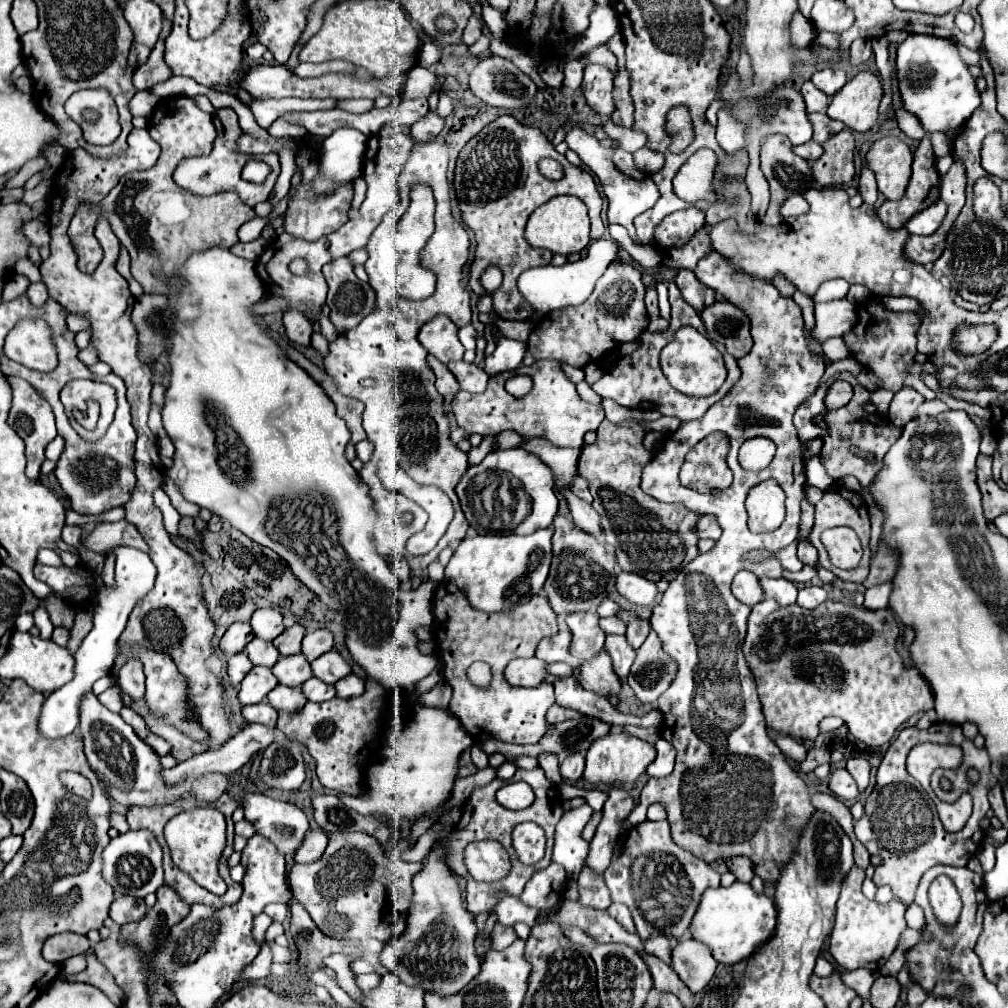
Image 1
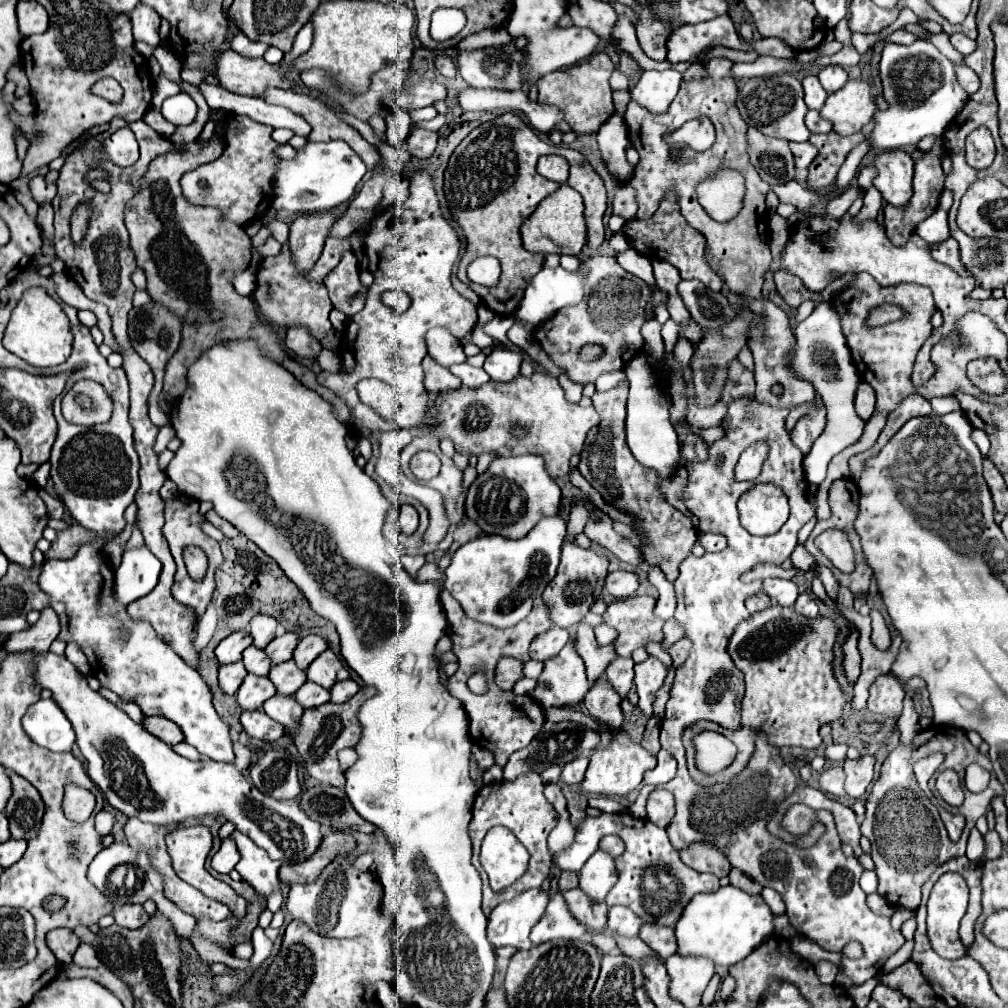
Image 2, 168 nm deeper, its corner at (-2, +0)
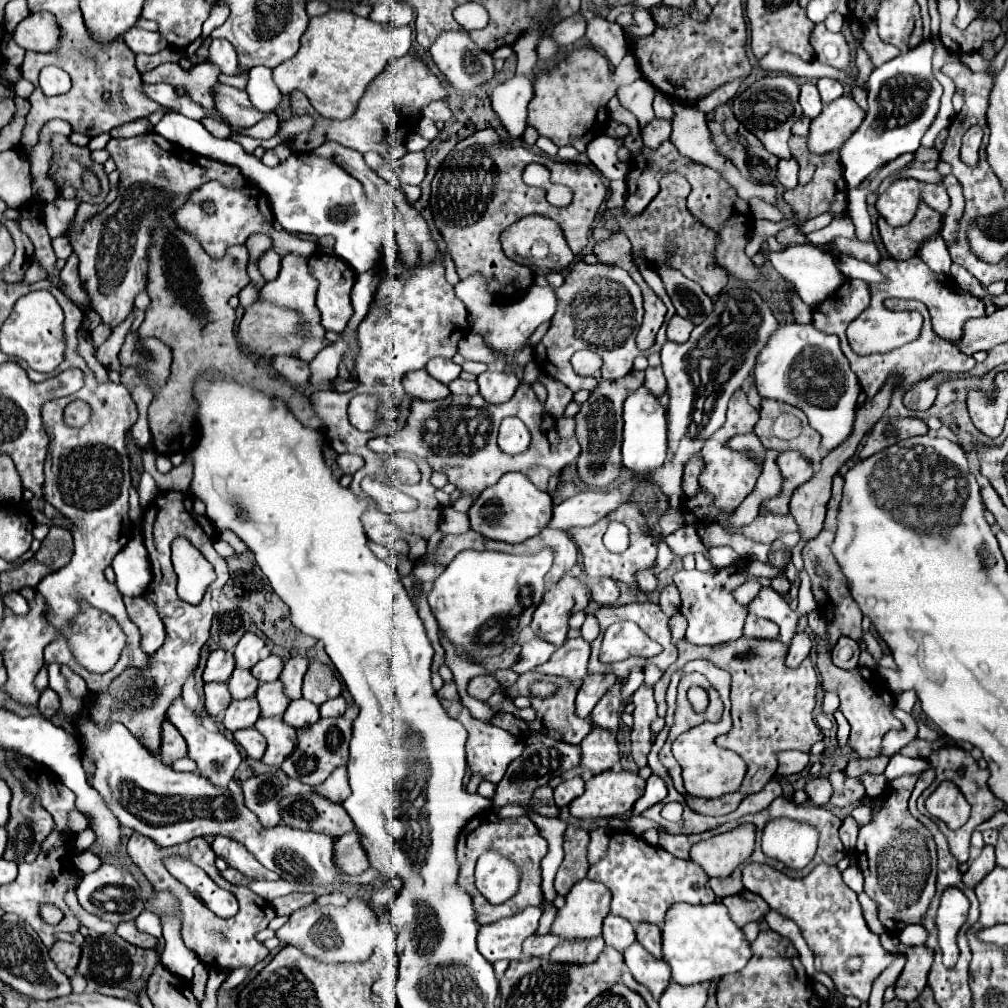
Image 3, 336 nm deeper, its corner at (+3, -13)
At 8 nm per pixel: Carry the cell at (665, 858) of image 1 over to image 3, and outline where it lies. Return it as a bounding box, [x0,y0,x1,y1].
[587,831,715,925]

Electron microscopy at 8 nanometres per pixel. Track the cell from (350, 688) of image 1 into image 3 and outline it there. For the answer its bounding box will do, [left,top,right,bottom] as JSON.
[319,697,345,717]

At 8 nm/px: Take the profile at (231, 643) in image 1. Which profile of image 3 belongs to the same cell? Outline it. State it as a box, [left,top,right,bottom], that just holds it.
[203,651,235,683]

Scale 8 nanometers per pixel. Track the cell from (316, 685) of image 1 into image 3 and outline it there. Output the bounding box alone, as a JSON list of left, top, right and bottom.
[283,699,319,729]

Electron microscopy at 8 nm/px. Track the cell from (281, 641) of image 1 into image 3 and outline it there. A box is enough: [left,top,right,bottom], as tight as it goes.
[251,655,283,683]

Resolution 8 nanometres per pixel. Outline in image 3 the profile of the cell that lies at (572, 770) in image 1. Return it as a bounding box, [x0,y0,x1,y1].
[555,777,583,807]

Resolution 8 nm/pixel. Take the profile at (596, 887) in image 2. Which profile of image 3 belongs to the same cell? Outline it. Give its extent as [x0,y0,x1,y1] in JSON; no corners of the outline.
[549,881,611,941]

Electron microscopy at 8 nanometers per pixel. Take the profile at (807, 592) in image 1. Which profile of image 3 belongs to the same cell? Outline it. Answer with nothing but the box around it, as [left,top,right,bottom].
[785,631,813,669]

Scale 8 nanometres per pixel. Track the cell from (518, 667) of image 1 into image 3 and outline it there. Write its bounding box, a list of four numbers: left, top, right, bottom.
[467,675,499,701]

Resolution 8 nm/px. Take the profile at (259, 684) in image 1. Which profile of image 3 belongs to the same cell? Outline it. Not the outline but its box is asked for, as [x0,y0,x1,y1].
[223,697,259,733]

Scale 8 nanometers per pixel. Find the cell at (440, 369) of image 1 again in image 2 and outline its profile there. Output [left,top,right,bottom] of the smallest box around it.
[422,356,460,394]

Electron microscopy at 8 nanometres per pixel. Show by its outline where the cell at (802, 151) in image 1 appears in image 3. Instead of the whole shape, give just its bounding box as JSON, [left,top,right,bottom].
[777,159,799,189]

